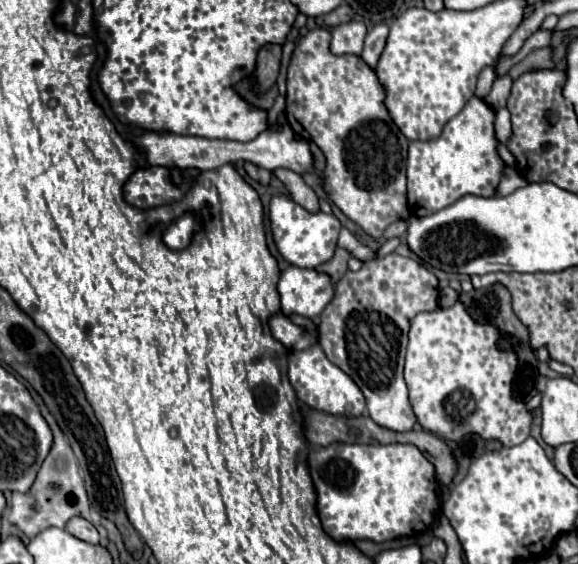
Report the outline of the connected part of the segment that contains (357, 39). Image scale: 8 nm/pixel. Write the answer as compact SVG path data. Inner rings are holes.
M349 21L341 23L331 29L331 53L333 55L361 55L363 39L367 27L363 21Z

